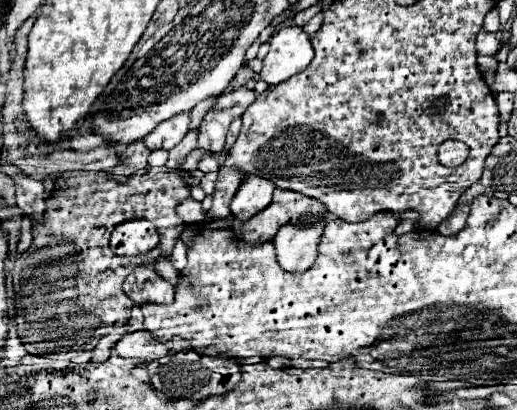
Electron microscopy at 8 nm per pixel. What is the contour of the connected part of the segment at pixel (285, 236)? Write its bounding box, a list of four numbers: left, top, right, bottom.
[272,222,326,272]

